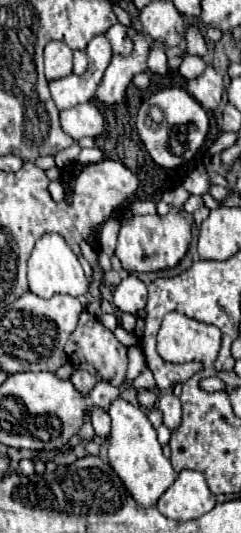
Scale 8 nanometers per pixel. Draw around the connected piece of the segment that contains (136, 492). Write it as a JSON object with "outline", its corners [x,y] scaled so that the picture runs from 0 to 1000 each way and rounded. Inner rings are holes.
{"outline":[[[481,747],[456,758],[448,780],[465,784],[465,814],[456,814],[456,841],[448,841],[448,867],[465,882],[490,889],[523,919],[589,953],[647,949],[656,934],[689,923],[689,916],[705,916],[705,908],[739,893],[705,863],[672,852],[672,837],[647,826],[647,807],[614,792],[589,765],[548,762],[515,747]]]}

